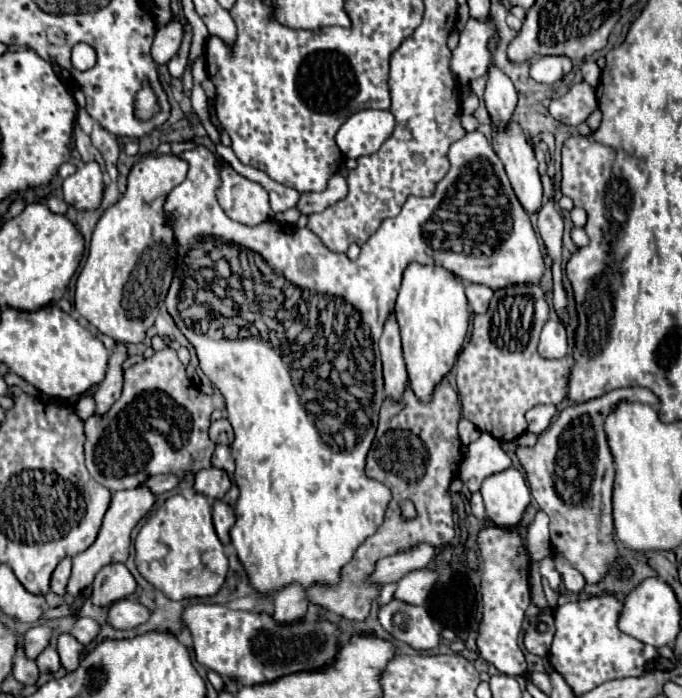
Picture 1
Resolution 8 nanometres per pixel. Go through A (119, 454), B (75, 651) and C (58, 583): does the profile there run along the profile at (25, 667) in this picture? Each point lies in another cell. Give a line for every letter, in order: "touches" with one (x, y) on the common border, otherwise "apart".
A: apart
B: apart
C: apart

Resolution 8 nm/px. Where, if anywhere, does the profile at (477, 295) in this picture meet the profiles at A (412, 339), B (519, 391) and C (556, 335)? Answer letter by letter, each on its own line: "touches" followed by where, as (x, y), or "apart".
A: touches (466, 300)
B: touches (487, 307)
C: apart

